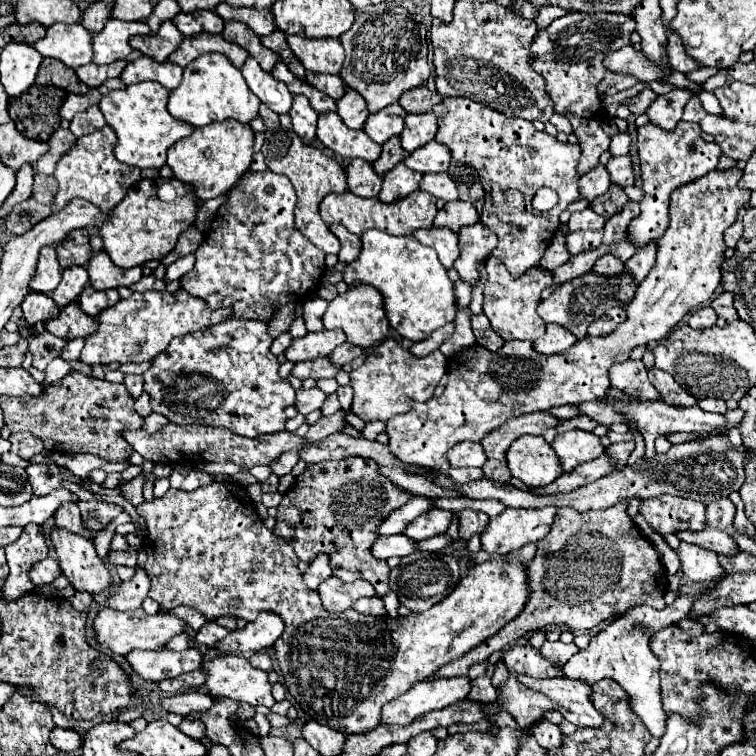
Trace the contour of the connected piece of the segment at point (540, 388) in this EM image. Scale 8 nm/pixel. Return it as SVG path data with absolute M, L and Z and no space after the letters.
M731 167L725 171L711 171L699 181L691 181L691 185L683 185L671 193L669 203L669 229L665 235L657 241L657 261L651 269L651 273L645 277L643 285L637 287L633 299L627 303L627 319L619 329L605 337L585 337L577 341L571 349L557 353L557 355L541 355L531 349L529 341L507 341L497 353L491 353L483 349L481 345L471 345L447 361L447 375L449 383L441 397L431 397L431 401L425 401L423 405L415 405L409 413L403 417L393 417L387 421L387 435L389 435L389 451L393 457L397 457L401 463L409 465L407 473L431 473L431 475L447 475L449 463L447 463L447 449L461 441L481 441L489 431L503 425L511 417L527 415L533 411L545 411L559 405L571 405L579 401L597 401L599 397L605 397L609 389L607 381L607 369L611 369L617 363L623 363L629 359L629 353L637 345L649 345L651 341L663 341L675 325L683 321L683 317L705 305L713 291L717 289L721 281L721 263L725 253L725 241L723 233L727 227L731 227L737 221L737 213L743 205L749 203L749 191L739 189L737 181L741 179L741 169Z

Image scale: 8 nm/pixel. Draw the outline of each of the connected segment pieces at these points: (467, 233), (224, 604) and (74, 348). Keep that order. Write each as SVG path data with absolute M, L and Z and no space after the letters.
M481 223L471 225L459 231L459 249L461 255L455 261L455 271L459 273L461 281L475 287L479 283L479 265L491 255L497 247L497 237L485 229Z
M213 481L209 485L203 485L191 493L187 491L175 491L175 489L169 489L163 497L155 497L153 501L145 501L141 505L137 505L137 513L147 521L147 537L143 541L143 549L147 553L147 563L145 563L145 571L151 579L151 589L149 589L149 597L155 599L163 609L171 609L171 607L177 607L177 605L189 605L193 607L195 611L199 611L201 615L205 615L207 621L215 621L217 617L221 615L233 615L233 617L241 617L241 619L247 619L251 621L251 617L259 615L261 611L271 611L271 613L279 613L279 617L283 619L285 623L285 631L283 635L275 641L273 649L275 649L275 657L279 661L279 667L283 671L283 677L285 677L285 685L289 689L289 693L295 697L295 701L301 705L301 709L311 717L315 719L317 723L321 725L327 725L331 729L339 729L341 733L345 735L353 735L353 733L363 733L367 729L373 729L375 725L379 725L379 713L381 713L381 707L403 695L407 689L411 689L411 685L431 677L431 673L435 673L435 669L439 669L439 665L445 665L447 661L453 661L453 659L459 659L463 653L467 653L469 649L473 649L475 645L483 643L485 639L489 639L491 635L495 635L501 627L505 627L511 619L515 619L527 599L529 599L529 583L527 583L527 567L523 561L517 561L517 559L503 559L503 557L491 557L489 561L481 563L481 565L473 565L457 583L457 587L453 589L453 593L449 597L445 597L441 603L433 605L431 609L423 611L423 613L409 613L407 617L371 617L371 615L363 615L363 613L355 613L355 609L347 609L343 613L329 613L323 609L321 605L321 599L319 599L319 593L317 591L311 591L305 587L303 583L303 577L301 577L301 571L297 569L297 563L299 559L295 557L291 545L287 545L287 541L279 541L279 537L275 537L261 521L259 517L255 515L253 511L253 501L247 497L245 489L237 483L219 483L219 481Z
M71 339L71 341L67 341L67 345L63 347L63 351L61 351L61 359L65 359L65 361L77 361L79 359L79 355L81 355L81 349L83 349L83 345L85 345L85 339Z

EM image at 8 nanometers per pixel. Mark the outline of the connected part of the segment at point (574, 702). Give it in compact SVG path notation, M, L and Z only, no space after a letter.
M519 677L529 689L547 695L551 701L559 701L559 713L577 727L599 727L603 715L591 707L591 687L579 681L569 681L563 677L555 679L531 679Z

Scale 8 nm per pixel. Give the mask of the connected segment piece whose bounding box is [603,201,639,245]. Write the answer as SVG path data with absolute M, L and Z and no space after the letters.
M629 201L629 205L617 213L615 217L611 217L607 223L605 223L605 229L603 229L603 245L613 245L617 241L623 241L625 239L625 231L627 231L627 225L631 223L633 217L639 215L639 203L633 203Z

